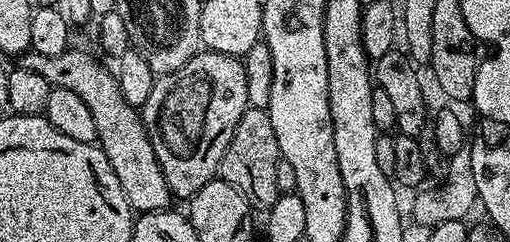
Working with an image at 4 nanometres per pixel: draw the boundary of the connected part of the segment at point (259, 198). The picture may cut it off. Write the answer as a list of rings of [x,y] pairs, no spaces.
[[[249,106],[242,118],[238,118],[234,138],[230,146],[226,146],[226,154],[222,154],[218,176],[219,179],[230,182],[234,190],[241,192],[253,209],[267,210],[272,208],[276,199],[282,195],[277,181],[277,169],[281,160],[278,134],[274,134],[274,126],[270,126],[267,108]]]

